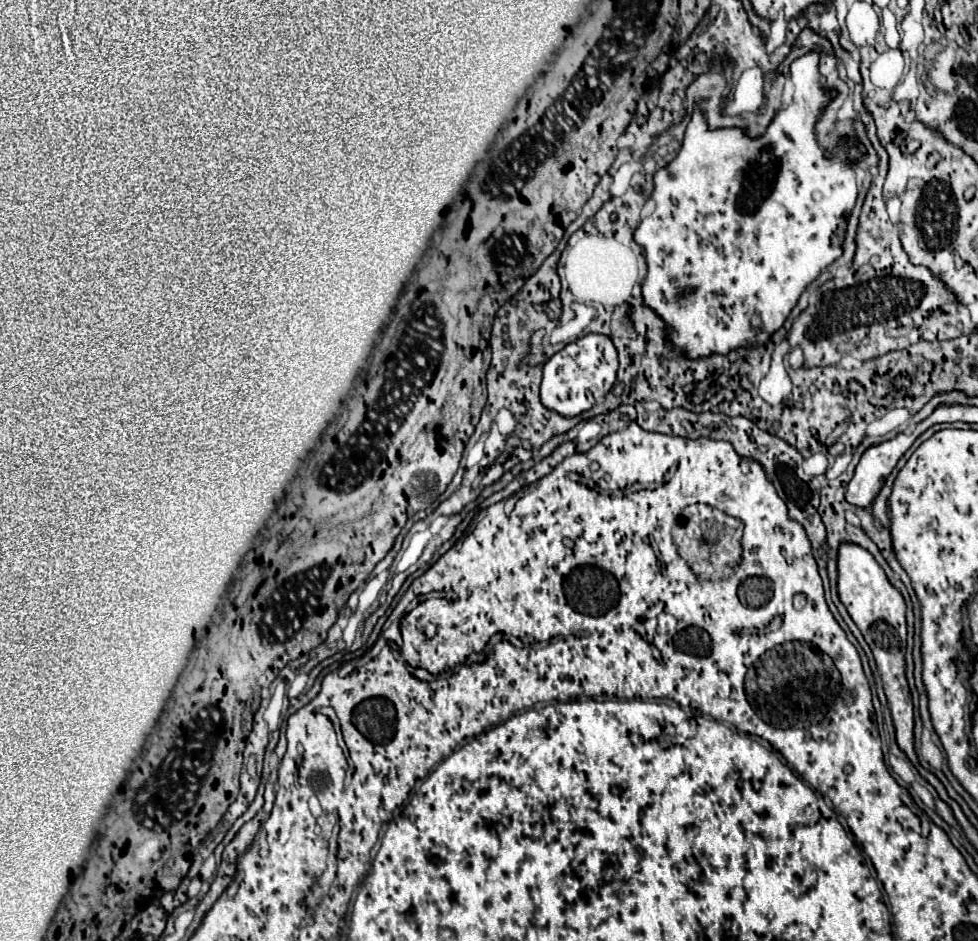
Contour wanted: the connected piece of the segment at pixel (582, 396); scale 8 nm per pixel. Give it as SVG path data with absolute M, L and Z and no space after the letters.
M588 334L567 343L561 351L557 351L543 365L543 381L541 381L541 403L547 409L553 409L565 417L581 415L599 403L615 383L617 373L617 351L611 339L601 334Z

